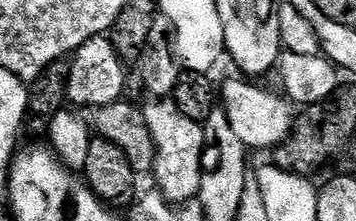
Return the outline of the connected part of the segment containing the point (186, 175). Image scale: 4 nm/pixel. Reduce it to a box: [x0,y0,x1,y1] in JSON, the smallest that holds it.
[143,99,205,203]

